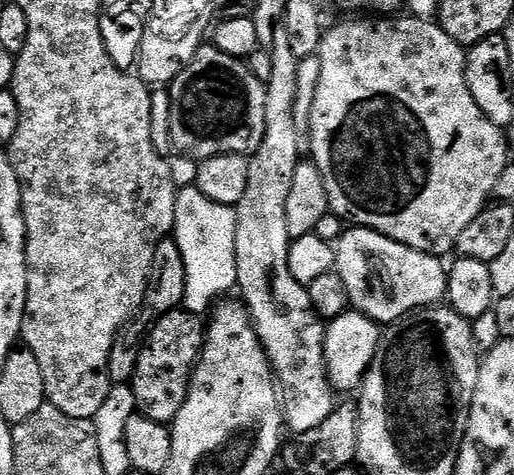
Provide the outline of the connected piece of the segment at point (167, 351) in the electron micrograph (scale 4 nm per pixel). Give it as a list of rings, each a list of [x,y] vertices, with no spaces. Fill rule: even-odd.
[[[176,310],[161,316],[144,341],[136,370],[131,379],[137,412],[147,419],[172,425],[189,393],[189,380],[205,346],[206,325],[195,312]]]

